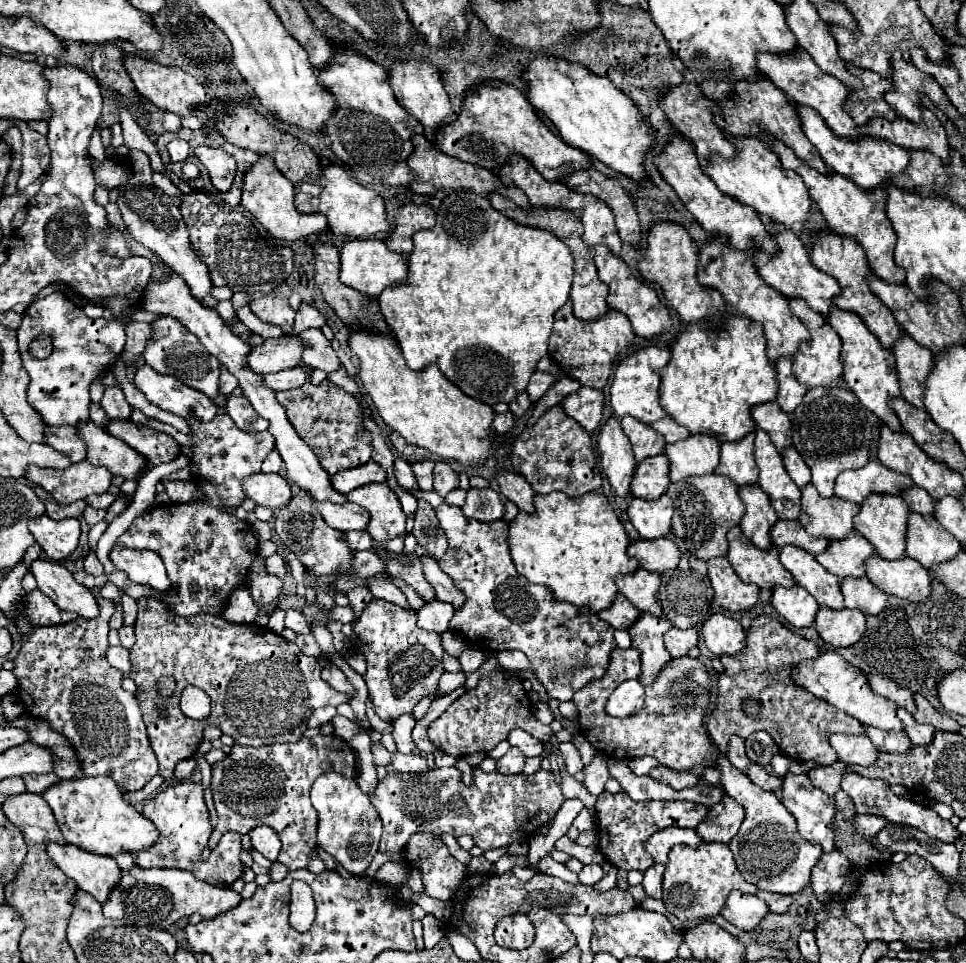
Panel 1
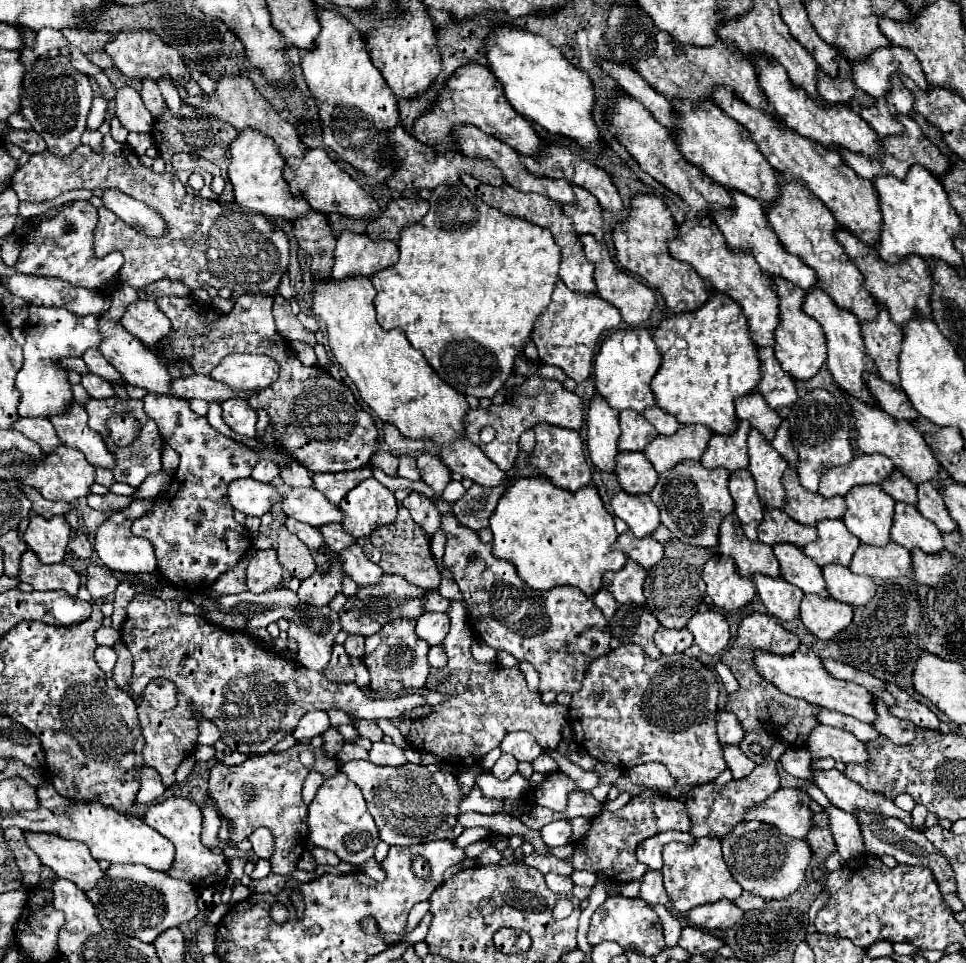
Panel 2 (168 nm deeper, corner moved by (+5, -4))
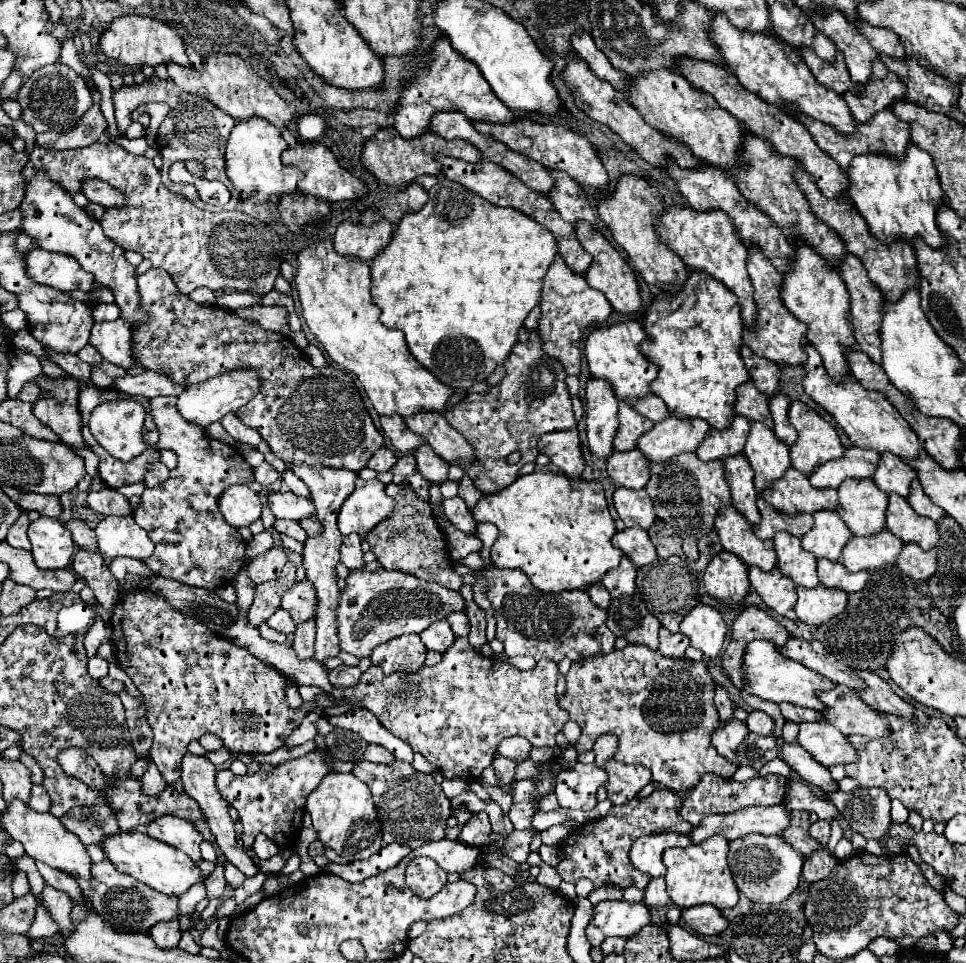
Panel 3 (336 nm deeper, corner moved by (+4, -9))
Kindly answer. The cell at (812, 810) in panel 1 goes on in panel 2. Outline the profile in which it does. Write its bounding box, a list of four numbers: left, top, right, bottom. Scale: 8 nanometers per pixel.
[746,787,814,839]

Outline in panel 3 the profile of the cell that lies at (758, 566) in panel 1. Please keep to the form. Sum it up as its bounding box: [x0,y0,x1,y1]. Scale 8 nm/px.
[715,506,777,570]

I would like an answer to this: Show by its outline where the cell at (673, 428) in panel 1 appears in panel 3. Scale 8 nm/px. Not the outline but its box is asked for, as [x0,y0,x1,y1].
[633,394,669,422]

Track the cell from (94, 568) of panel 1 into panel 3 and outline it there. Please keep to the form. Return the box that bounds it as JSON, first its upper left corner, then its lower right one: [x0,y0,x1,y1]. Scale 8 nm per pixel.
[65,518,97,552]

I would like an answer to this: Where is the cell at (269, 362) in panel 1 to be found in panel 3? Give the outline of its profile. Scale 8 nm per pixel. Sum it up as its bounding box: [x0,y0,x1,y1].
[177,370,259,428]

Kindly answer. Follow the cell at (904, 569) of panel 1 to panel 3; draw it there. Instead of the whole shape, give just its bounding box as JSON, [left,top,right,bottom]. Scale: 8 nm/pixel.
[841,532,903,570]

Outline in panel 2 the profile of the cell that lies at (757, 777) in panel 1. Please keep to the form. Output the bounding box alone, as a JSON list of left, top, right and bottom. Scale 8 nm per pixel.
[724,745,756,781]

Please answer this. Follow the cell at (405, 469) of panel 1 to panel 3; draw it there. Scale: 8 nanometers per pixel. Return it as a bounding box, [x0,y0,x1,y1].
[367,446,397,472]

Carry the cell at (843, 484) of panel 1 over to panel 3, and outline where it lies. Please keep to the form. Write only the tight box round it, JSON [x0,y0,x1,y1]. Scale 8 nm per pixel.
[811,446,879,488]

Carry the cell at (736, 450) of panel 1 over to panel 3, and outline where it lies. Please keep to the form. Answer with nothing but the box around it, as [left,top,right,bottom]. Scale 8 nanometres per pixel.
[695,416,751,462]

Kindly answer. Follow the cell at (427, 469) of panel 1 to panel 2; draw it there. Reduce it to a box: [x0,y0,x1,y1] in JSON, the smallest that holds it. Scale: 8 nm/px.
[398,457,420,481]

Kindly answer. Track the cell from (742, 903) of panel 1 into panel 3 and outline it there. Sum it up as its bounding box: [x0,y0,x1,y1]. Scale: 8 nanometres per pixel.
[681,906,729,936]

